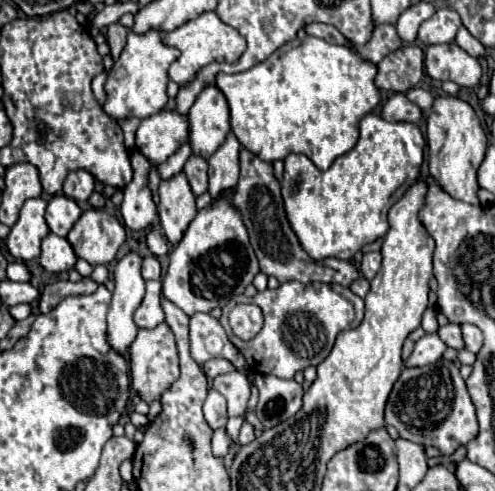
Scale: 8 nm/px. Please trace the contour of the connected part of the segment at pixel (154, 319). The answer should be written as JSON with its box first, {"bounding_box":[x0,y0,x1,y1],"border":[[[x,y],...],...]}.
{"bounding_box":[135,281,165,329],"border":[[[147,281],[145,299],[143,299],[141,307],[135,311],[135,325],[137,327],[153,329],[165,321],[163,309],[159,303],[159,295],[161,295],[161,281]]]}

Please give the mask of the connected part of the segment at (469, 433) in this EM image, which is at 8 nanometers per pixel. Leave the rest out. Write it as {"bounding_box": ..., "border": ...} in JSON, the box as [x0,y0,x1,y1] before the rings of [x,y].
{"bounding_box":[385,359,479,455],"border":[[[439,359],[435,365],[425,367],[405,367],[401,371],[401,377],[387,399],[385,423],[393,425],[407,441],[437,447],[441,455],[455,453],[455,449],[475,439],[479,433],[475,405],[459,375],[459,367],[447,359]]]}

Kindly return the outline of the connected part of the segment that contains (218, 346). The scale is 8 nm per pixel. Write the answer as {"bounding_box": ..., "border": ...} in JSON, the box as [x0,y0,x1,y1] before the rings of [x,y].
{"bounding_box":[189,313,247,371],"border":[[[195,313],[189,321],[189,345],[191,357],[203,365],[209,359],[223,357],[229,359],[235,369],[247,371],[247,363],[243,355],[235,349],[235,345],[227,339],[221,323],[209,313]]]}

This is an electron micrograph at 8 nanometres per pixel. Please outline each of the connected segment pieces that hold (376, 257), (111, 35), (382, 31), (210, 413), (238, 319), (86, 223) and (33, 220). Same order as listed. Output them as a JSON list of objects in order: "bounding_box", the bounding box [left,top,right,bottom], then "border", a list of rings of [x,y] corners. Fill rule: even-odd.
[{"bounding_box":[359,253,381,281],"border":[[[365,253],[359,271],[361,275],[365,275],[367,281],[371,281],[377,275],[379,267],[381,267],[381,253]]]},{"bounding_box":[107,23,127,61],"border":[[[113,23],[113,25],[109,25],[107,27],[107,43],[109,43],[109,47],[111,47],[111,57],[113,57],[113,61],[117,61],[119,59],[119,53],[123,51],[123,47],[125,47],[125,39],[127,39],[127,27],[123,27],[121,23]]]},{"bounding_box":[357,23,403,63],"border":[[[383,23],[373,29],[373,37],[365,45],[357,47],[357,51],[363,59],[367,59],[371,63],[379,63],[387,53],[399,49],[401,45],[403,45],[403,41],[399,39],[395,25]]]},{"bounding_box":[203,389,227,429],"border":[[[209,389],[203,411],[205,411],[205,419],[211,425],[211,429],[225,427],[225,423],[227,423],[227,401],[221,393],[217,393],[215,389]]]},{"bounding_box":[229,305,263,339],"border":[[[237,305],[229,313],[229,323],[239,339],[251,339],[263,327],[263,313],[257,305]]]},{"bounding_box":[67,209,125,265],"border":[[[89,209],[83,211],[67,239],[77,257],[89,261],[91,265],[105,265],[115,259],[117,249],[123,245],[125,229],[103,209]]]},{"bounding_box":[7,197,49,261],"border":[[[41,197],[27,199],[19,221],[11,227],[7,237],[7,249],[17,261],[31,261],[37,259],[41,253],[41,241],[49,233],[45,223],[45,207],[47,201]]]}]

